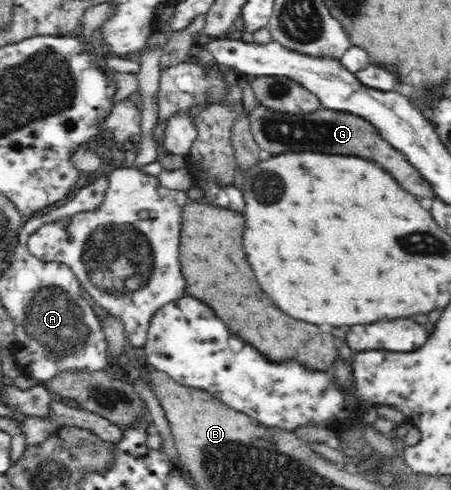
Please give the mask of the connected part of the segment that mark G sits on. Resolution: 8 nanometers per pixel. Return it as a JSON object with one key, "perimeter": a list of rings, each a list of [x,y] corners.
{"perimeter":[[[258,104],[249,119],[251,132],[258,142],[259,148],[274,156],[280,153],[330,153],[330,155],[356,155],[376,162],[412,195],[422,200],[435,197],[430,182],[411,164],[400,150],[384,140],[372,123],[350,112],[322,108],[307,114],[290,115]]]}

